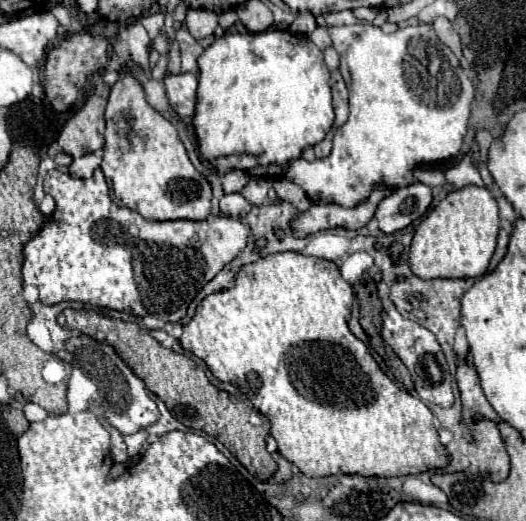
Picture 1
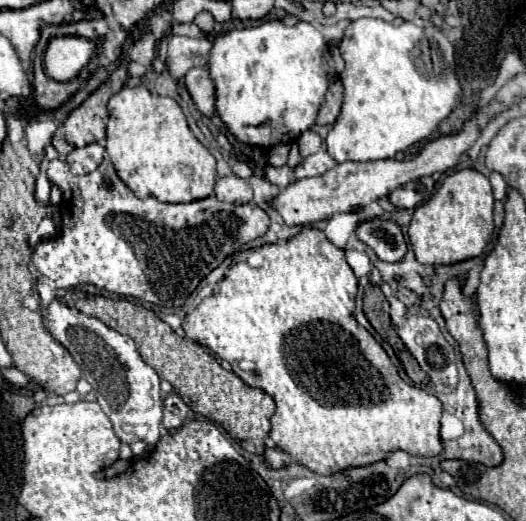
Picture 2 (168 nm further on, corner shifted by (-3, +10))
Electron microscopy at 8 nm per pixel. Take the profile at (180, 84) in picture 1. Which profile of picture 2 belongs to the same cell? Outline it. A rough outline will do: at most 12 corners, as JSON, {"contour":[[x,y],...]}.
{"contour":[[206,67],[188,71],[186,87],[200,113],[216,115],[216,85]]}

